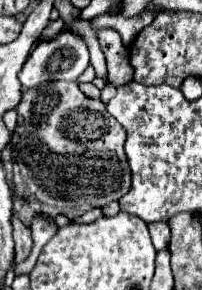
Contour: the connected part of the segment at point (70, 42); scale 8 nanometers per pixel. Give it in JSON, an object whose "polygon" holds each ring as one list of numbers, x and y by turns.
{"polygon":[[70,31,60,33,56,39,40,43,18,73,18,81,24,89,32,89,46,81,76,81,88,67,88,47,82,37]]}

